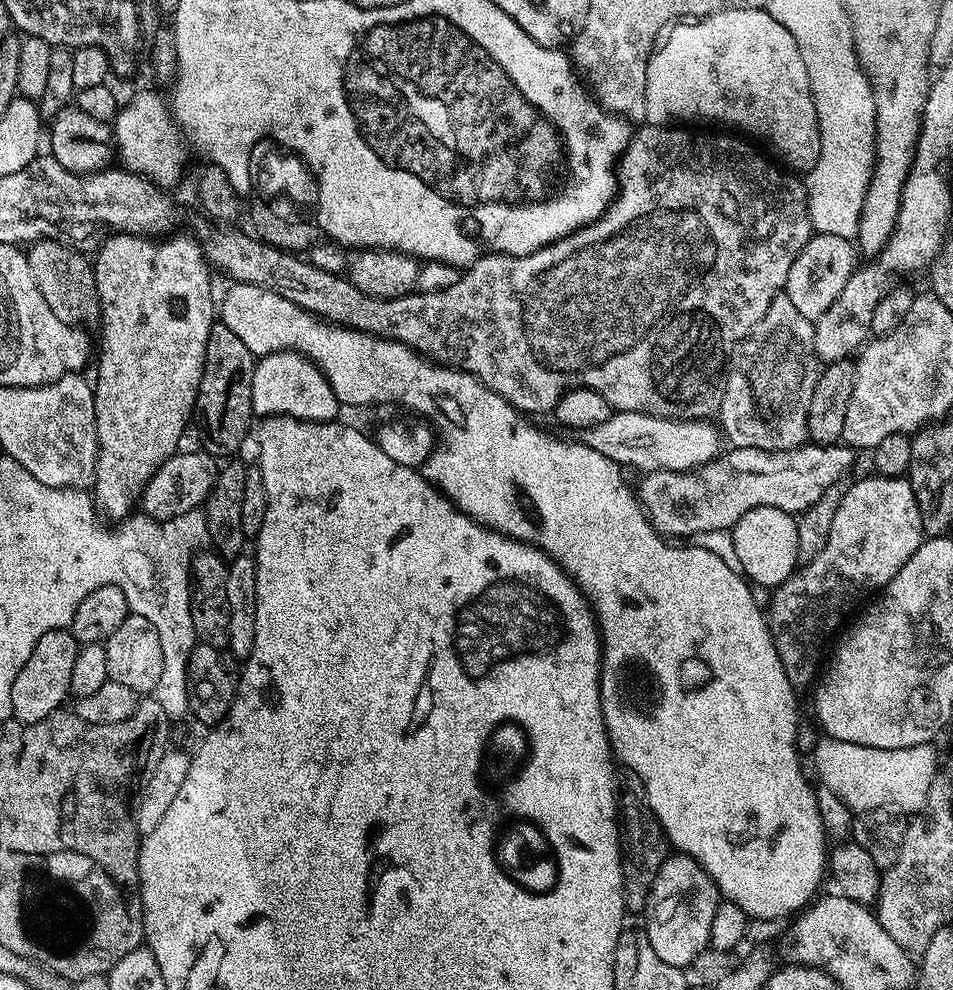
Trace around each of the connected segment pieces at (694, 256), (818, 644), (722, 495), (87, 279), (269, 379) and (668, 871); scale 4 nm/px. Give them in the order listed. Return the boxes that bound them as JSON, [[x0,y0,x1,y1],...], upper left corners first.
[[202,126,814,420],[766,475,926,690],[638,443,857,538],[27,240,100,326],[250,350,342,424],[642,854,721,969]]

